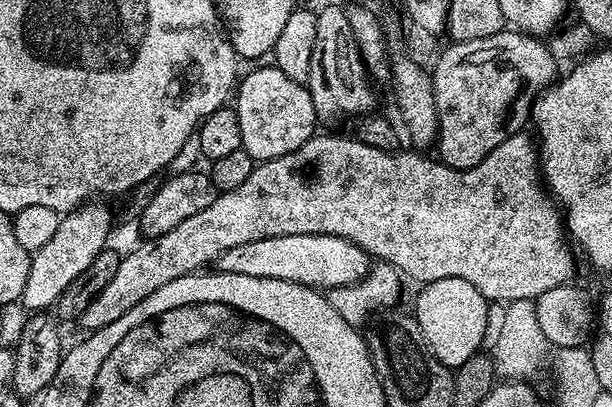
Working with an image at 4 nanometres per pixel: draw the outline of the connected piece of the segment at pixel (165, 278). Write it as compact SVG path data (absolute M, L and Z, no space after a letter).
M520 131L513 132L501 145L494 147L494 151L490 151L490 155L486 155L482 159L482 163L478 163L472 169L452 169L439 160L433 159L431 161L430 158L426 157L428 155L421 155L416 151L400 153L401 151L370 147L351 136L348 136L348 138L314 135L306 143L302 143L302 147L298 147L298 151L290 151L290 155L282 155L273 161L259 162L250 171L250 179L246 179L246 183L242 183L242 187L238 187L234 191L220 193L214 199L214 203L210 204L210 207L205 207L198 214L191 215L188 219L183 220L172 231L166 231L166 235L155 238L151 244L148 244L152 246L144 245L141 249L134 250L133 253L127 254L125 252L120 258L118 271L114 271L114 279L110 279L110 283L106 283L106 287L102 287L102 291L98 291L98 295L88 304L86 311L80 314L79 324L84 324L85 330L95 331L114 323L114 319L122 319L122 315L126 315L126 311L130 311L130 307L138 307L138 303L142 303L142 299L154 295L154 291L158 291L158 287L166 287L166 283L174 283L174 279L182 279L193 273L201 272L205 267L211 266L218 260L222 251L230 251L230 247L238 247L242 243L254 243L254 239L270 239L282 235L306 235L307 233L334 235L346 239L350 243L354 243L364 253L367 253L369 258L392 265L405 278L412 273L416 273L416 283L437 281L444 279L444 273L456 273L458 279L472 277L472 281L476 281L476 287L484 297L486 294L492 293L492 302L511 303L510 301L518 301L518 303L528 303L528 293L532 293L532 285L528 285L528 277L532 277L532 273L536 273L536 269L540 269L540 265L544 265L544 261L548 261L548 257L544 257L544 249L532 249L532 245L536 245L536 237L544 237L544 233L548 233L548 229L552 229L554 201L546 192L545 186L537 178L536 182L528 174L534 172L535 169L537 172L538 151L534 146L533 138L531 141L530 138L523 137L524 135Z

